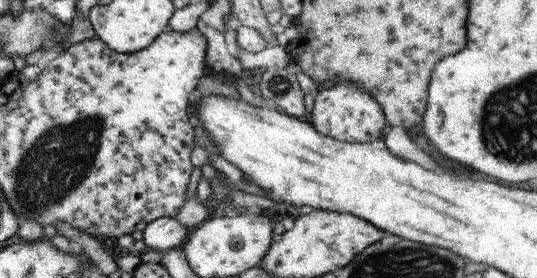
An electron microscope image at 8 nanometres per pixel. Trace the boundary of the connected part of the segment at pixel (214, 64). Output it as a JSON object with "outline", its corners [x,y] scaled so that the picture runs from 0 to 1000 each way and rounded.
{"outline":[[[371,65],[365,97],[384,129],[387,151],[385,241],[402,263],[419,263],[438,281],[449,277],[453,237],[425,187],[417,119],[387,94],[376,65]]]}

